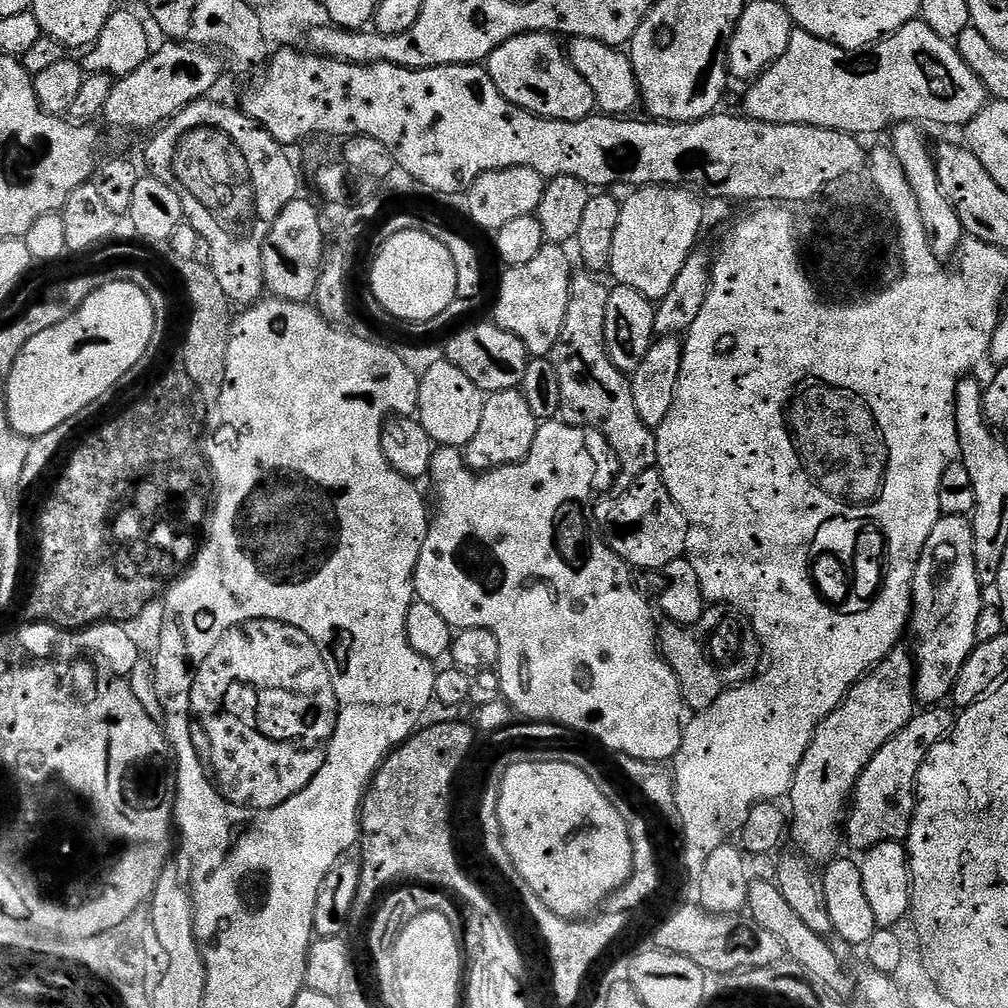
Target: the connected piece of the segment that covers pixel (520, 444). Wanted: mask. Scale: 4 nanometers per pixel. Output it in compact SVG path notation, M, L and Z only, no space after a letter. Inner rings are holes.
M519 388L489 392L484 397L482 423L478 426L478 434L474 434L468 447L463 449L464 462L477 474L507 464L518 464L526 458L526 454L530 454L530 446L534 446L537 427L538 421Z

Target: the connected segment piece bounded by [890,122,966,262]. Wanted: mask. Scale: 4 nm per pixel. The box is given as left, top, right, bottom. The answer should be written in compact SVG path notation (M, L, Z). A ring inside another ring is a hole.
M916 122L898 124L891 129L890 147L892 153L898 158L898 162L902 162L906 182L910 184L910 190L914 192L914 198L918 200L918 210L922 214L922 224L926 226L926 238L930 242L930 250L936 252L940 261L948 262L959 253L960 243L966 238L966 233L958 214L954 214L954 210L942 194L938 182L936 157L933 149L931 147L928 149L928 140L924 137L923 131L925 132L925 129Z

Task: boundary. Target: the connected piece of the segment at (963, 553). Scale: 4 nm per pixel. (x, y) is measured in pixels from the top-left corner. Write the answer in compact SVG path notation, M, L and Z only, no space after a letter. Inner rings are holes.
M941 516L934 530L930 530L930 538L926 538L926 546L918 558L912 579L910 636L912 632L916 639L916 699L921 705L936 706L951 697L954 682L966 658L977 645L978 614L986 607L986 600L980 597L980 588L982 582L976 573L971 523L962 516Z

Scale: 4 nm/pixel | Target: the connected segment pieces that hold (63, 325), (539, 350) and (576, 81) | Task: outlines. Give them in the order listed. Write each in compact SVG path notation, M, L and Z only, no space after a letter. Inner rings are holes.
M111 280L102 285L98 290L94 290L86 298L86 302L82 302L80 308L75 309L62 322L58 322L58 326L50 326L50 330L42 330L42 334L38 334L34 338L30 338L30 342L26 342L26 346L22 350L22 354L18 354L18 358L12 367L12 373L6 378L8 384L8 401L6 407L8 409L8 417L14 426L14 430L18 430L18 434L29 438L35 438L44 435L55 427L61 426L67 419L74 418L79 411L85 410L86 407L95 405L98 400L102 399L140 359L151 349L151 338L155 328L155 310L154 306L150 306L150 298L142 290L138 290L138 286L131 280Z
M545 243L535 258L530 258L530 262L522 266L508 268L500 280L494 322L502 330L518 337L532 358L551 357L558 342L558 334L562 334L562 322L566 322L574 267L564 251L559 244Z
M527 32L510 38L510 42L488 55L486 67L500 93L535 116L545 116L547 120L584 120L596 108L586 78L574 70L561 41L551 32Z

